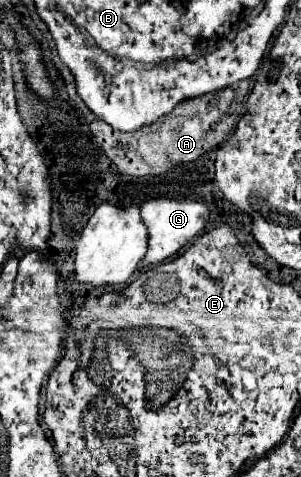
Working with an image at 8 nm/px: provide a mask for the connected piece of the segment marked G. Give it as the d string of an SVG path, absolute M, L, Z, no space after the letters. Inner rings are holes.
M149 199L141 205L141 217L149 229L149 249L139 267L149 267L165 261L199 235L209 221L209 207L203 199Z

